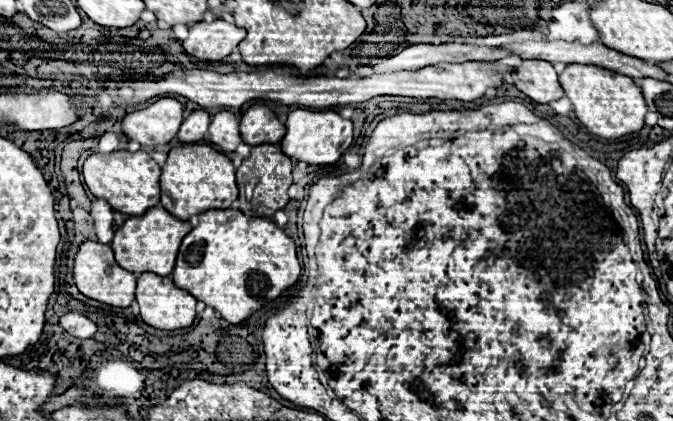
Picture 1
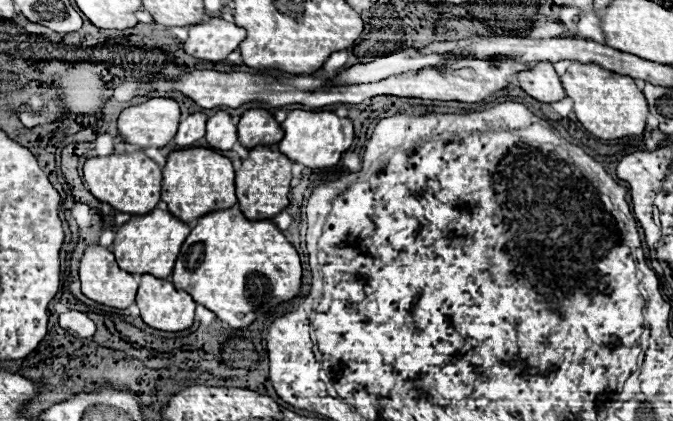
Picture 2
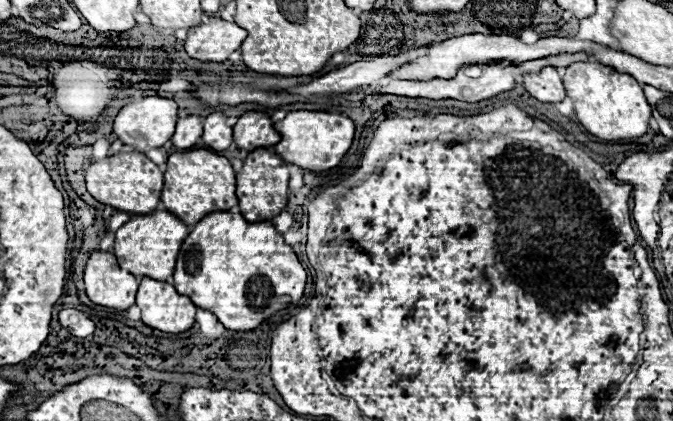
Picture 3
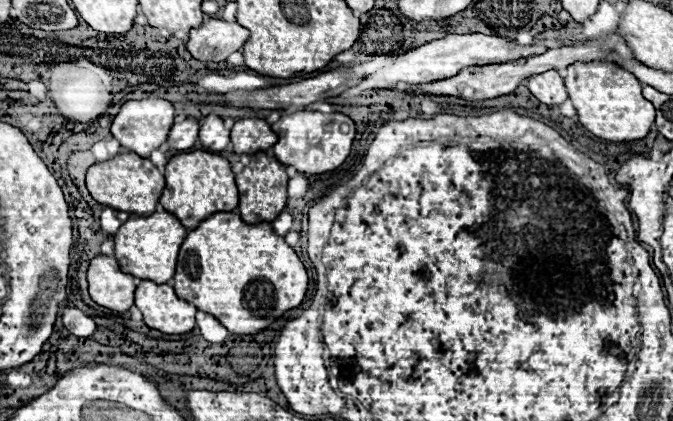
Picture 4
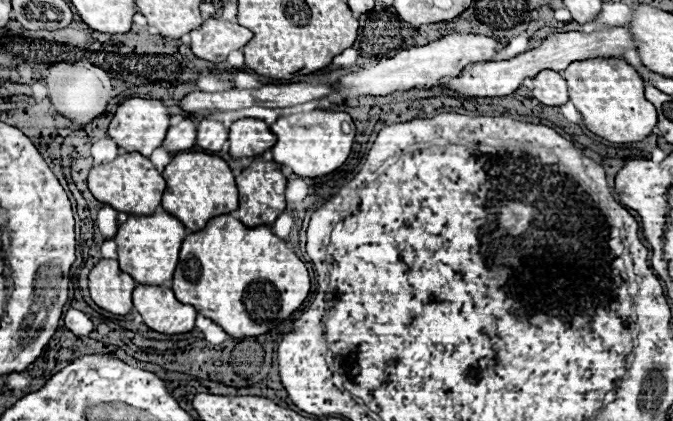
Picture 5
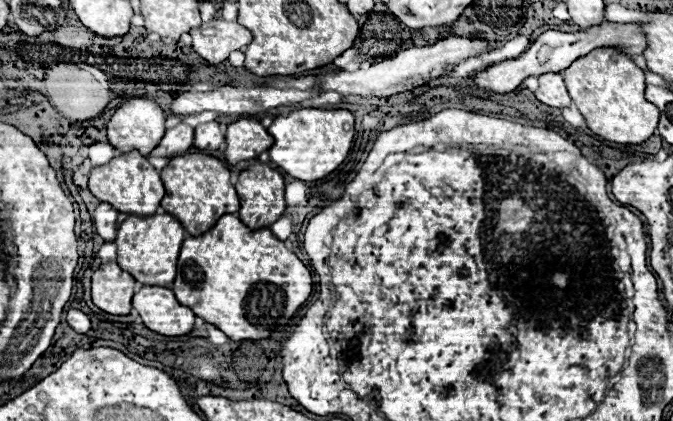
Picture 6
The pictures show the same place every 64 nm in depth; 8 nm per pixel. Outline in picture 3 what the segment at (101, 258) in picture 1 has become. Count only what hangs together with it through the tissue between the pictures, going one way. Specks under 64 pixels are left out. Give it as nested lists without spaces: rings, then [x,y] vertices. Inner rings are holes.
[[[94,252],[84,268],[86,294],[92,302],[114,310],[128,310],[134,304],[138,280],[124,274],[110,252]]]

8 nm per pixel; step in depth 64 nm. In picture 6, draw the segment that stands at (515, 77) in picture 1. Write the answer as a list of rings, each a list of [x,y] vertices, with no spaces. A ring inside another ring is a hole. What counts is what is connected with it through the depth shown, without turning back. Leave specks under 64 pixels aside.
[[[546,72],[546,74],[540,74],[538,80],[540,80],[540,86],[534,94],[540,102],[544,102],[552,108],[568,108],[572,104],[568,90],[566,90],[566,84],[560,74]]]

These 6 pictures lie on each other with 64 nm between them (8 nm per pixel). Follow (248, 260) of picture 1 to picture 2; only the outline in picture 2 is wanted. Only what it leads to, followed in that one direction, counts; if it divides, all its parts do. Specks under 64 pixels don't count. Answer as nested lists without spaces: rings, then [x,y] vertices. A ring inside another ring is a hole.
[[[234,206],[228,210],[216,210],[198,220],[190,236],[184,240],[178,254],[172,282],[178,290],[188,292],[196,304],[212,310],[230,328],[248,328],[258,316],[278,306],[280,302],[292,300],[300,294],[302,284],[302,264],[294,246],[284,238],[284,234],[270,222],[250,222]]]

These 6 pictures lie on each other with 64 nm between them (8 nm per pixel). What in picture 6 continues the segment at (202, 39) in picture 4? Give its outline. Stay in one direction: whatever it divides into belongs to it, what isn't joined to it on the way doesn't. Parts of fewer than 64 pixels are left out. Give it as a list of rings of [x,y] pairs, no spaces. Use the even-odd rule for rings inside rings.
[[[214,18],[200,28],[190,30],[192,48],[210,64],[220,64],[228,58],[232,50],[242,50],[252,40],[252,32],[240,26],[238,22],[226,22]]]

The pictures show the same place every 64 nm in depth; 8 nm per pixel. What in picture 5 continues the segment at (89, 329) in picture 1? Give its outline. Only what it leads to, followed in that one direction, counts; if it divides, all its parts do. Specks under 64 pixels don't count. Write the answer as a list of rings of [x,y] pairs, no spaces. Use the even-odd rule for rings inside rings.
[[[70,308],[70,310],[66,312],[64,324],[66,324],[66,328],[72,330],[76,336],[88,336],[88,334],[94,330],[92,320],[90,320],[84,312],[80,312],[80,310],[76,310],[76,308]]]

